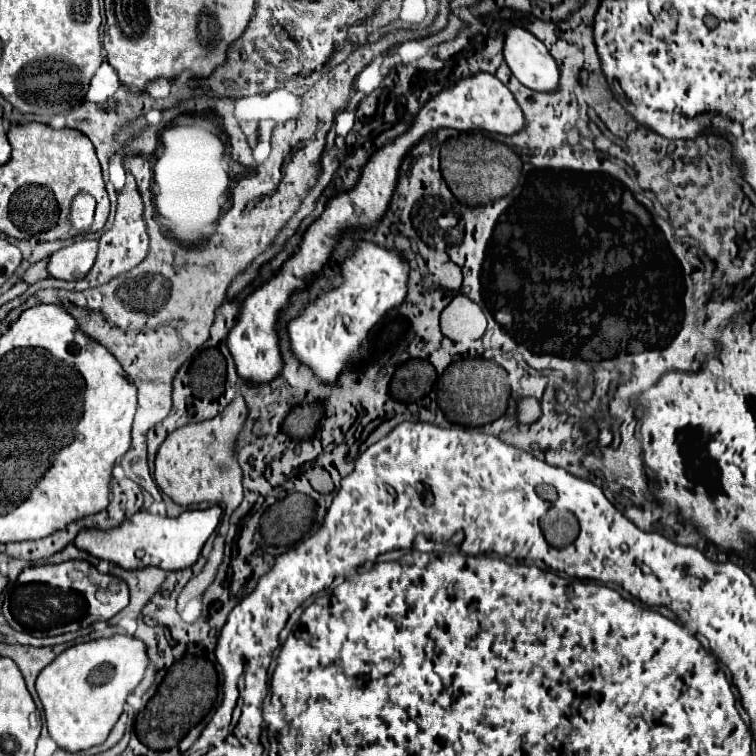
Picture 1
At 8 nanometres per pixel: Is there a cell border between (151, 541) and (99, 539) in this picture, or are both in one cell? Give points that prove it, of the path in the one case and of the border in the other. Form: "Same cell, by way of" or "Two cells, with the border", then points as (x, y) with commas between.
Same cell, by way of (125, 540)

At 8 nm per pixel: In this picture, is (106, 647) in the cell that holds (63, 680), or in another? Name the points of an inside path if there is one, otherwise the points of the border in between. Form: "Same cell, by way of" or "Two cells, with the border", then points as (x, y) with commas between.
Same cell, by way of (85, 667)

